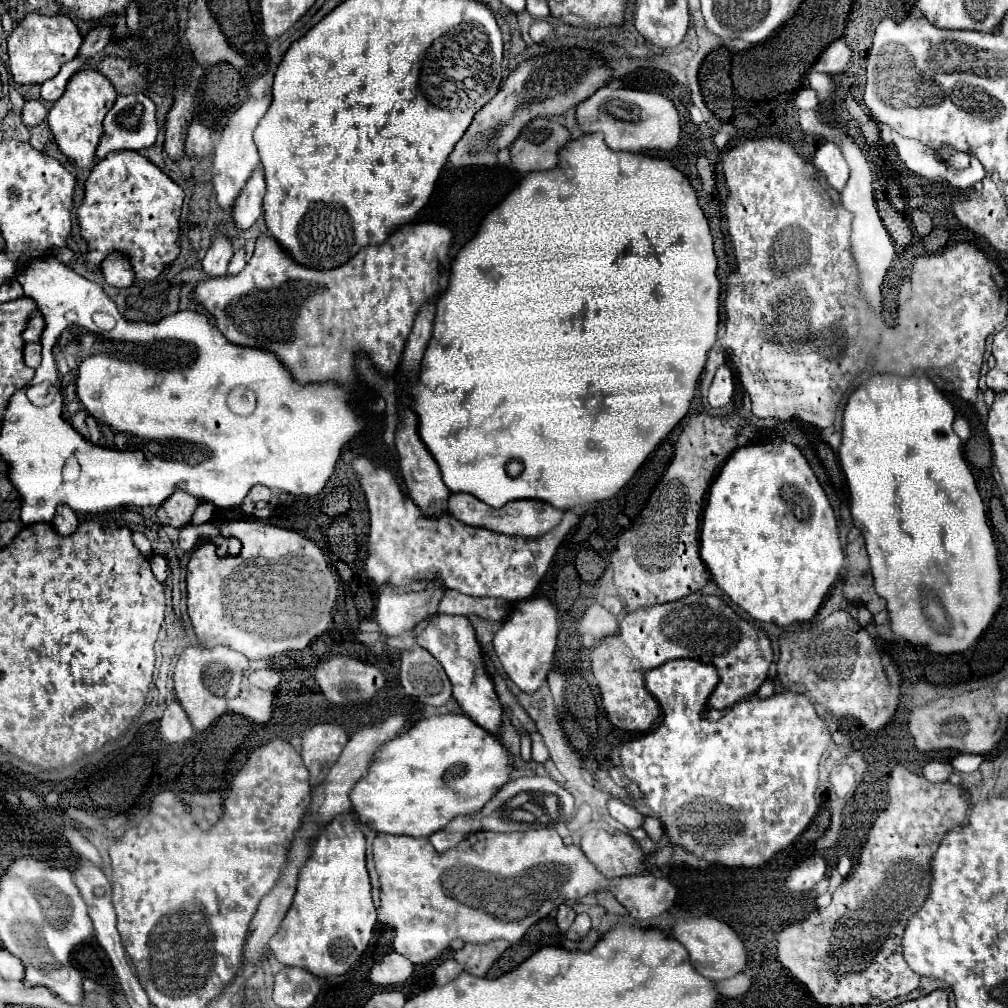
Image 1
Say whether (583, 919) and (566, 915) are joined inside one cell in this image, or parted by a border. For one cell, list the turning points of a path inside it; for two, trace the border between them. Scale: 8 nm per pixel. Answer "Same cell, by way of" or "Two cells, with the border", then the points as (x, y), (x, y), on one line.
Two cells, with the border (562, 934), (566, 933), (566, 930), (568, 930), (568, 928), (570, 928), (570, 926), (574, 923), (574, 920), (576, 919), (577, 915)

